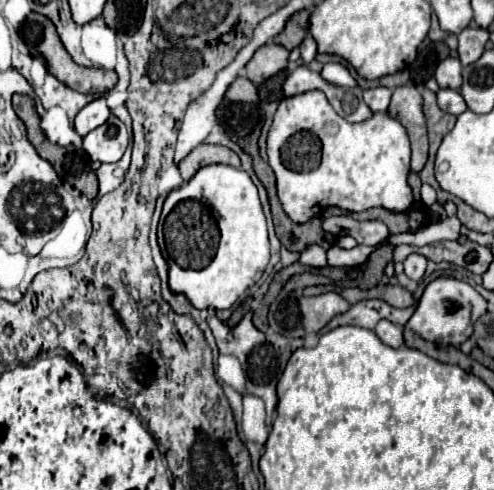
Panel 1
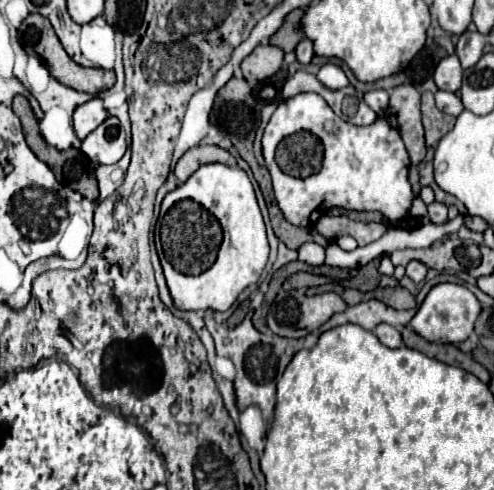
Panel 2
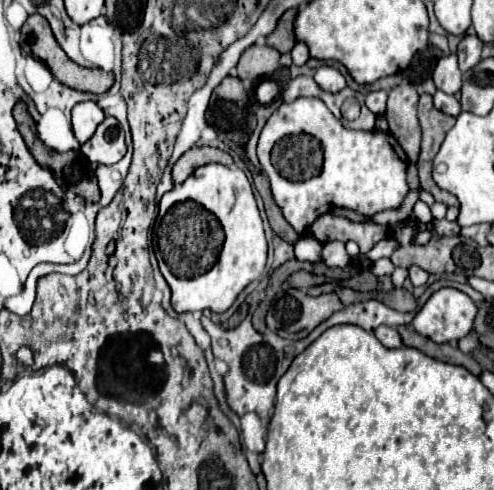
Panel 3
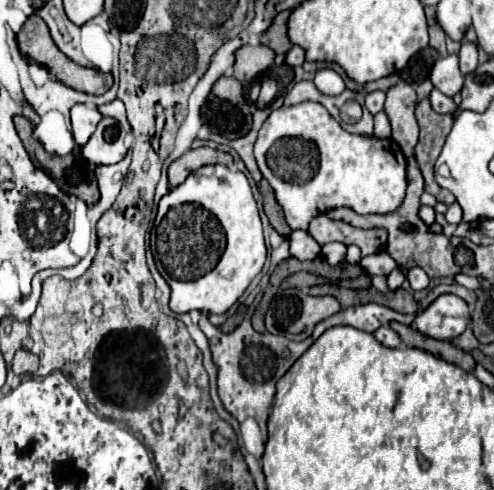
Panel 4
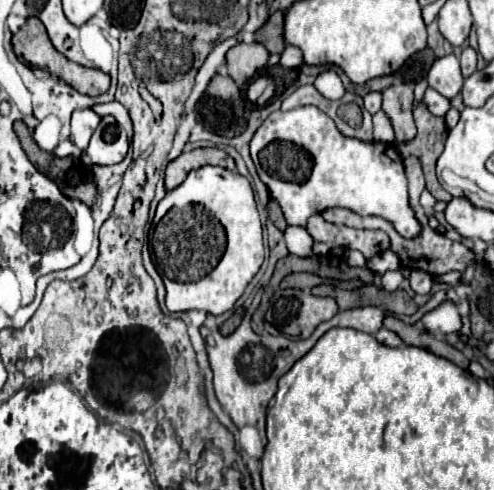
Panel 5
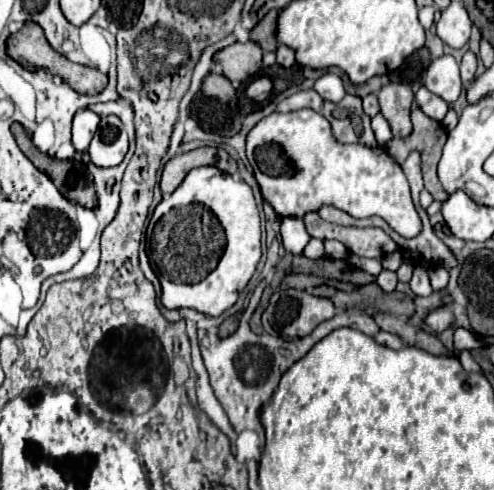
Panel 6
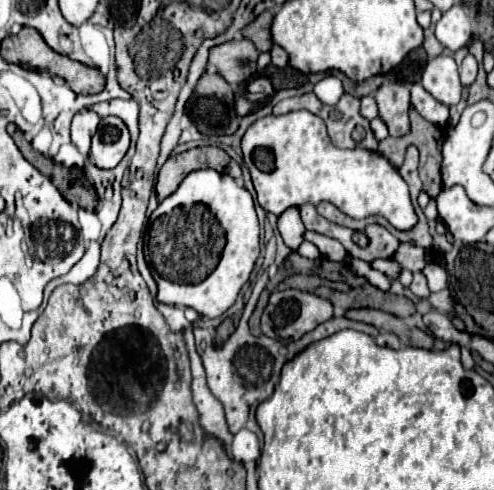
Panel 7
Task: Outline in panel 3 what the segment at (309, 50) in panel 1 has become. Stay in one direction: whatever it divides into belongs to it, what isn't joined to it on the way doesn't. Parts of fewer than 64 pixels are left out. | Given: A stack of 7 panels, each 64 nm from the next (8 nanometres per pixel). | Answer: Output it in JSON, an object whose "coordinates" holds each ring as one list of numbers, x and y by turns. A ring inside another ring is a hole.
{"coordinates":[[298,42,294,48,292,48,292,62,296,64,296,66,304,66,306,62,308,62,308,58,310,58,310,54,308,54,308,48,302,44,302,42]]}

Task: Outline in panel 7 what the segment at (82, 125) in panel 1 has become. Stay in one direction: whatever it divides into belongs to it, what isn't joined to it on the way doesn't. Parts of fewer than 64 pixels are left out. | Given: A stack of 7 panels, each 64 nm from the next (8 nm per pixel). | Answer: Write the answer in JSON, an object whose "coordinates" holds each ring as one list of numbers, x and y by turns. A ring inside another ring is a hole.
{"coordinates":[[82,110,78,112,74,118,72,118,72,128,70,128,70,134,72,134,72,144,84,154,88,156,90,154,90,142,92,142,92,136,96,134,98,130,98,114,92,112,92,110]]}

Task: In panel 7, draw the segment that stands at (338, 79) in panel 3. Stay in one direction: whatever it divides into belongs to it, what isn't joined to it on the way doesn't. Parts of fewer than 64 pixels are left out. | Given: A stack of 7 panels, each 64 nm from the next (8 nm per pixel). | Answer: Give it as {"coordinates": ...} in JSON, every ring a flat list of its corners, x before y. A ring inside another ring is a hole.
{"coordinates":[[326,76,324,80,320,80,314,86,314,94,318,96,318,100,326,106,336,106,336,102,340,100,340,96,344,94,342,90,342,82,336,76]]}

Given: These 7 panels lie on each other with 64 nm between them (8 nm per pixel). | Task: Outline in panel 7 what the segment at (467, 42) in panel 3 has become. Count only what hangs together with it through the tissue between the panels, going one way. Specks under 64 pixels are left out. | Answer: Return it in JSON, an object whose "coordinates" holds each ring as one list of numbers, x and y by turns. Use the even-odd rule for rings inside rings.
{"coordinates":[[468,54,460,66,460,82,462,86,470,86,474,80,476,80,476,74,478,74,478,64,474,60,472,54]]}

